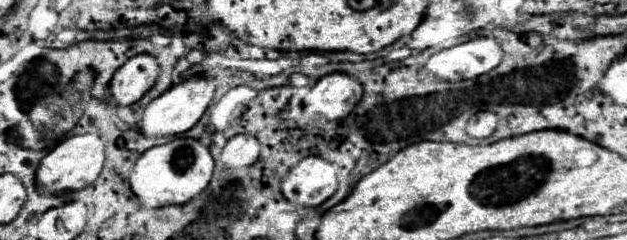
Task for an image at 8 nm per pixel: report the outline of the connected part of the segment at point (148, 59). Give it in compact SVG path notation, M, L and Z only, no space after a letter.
M136 54L124 62L112 78L112 96L120 104L138 102L158 80L158 64L150 54Z

